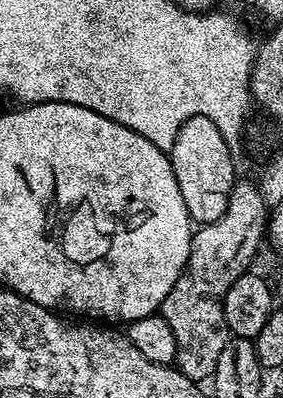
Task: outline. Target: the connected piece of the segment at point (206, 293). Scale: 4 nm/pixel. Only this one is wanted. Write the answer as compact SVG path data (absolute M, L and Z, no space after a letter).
M238 182L230 193L230 203L227 205L226 213L220 217L213 224L205 226L198 226L193 233L193 240L191 241L191 253L187 257L187 265L183 269L183 273L179 277L179 281L175 281L175 285L171 285L171 293L167 293L167 297L163 301L159 314L167 321L167 325L171 325L171 333L175 333L175 345L177 346L177 358L175 366L177 370L182 371L185 376L194 381L202 381L201 379L208 380L214 373L219 365L219 353L223 353L226 343L229 342L231 336L229 333L229 326L225 324L225 314L223 313L223 305L227 297L227 289L231 289L231 285L235 285L235 281L239 281L239 277L243 277L250 270L249 267L253 263L253 258L257 255L257 250L261 247L261 239L266 238L267 235L267 204L264 195L261 194L260 186L256 182L243 183Z

